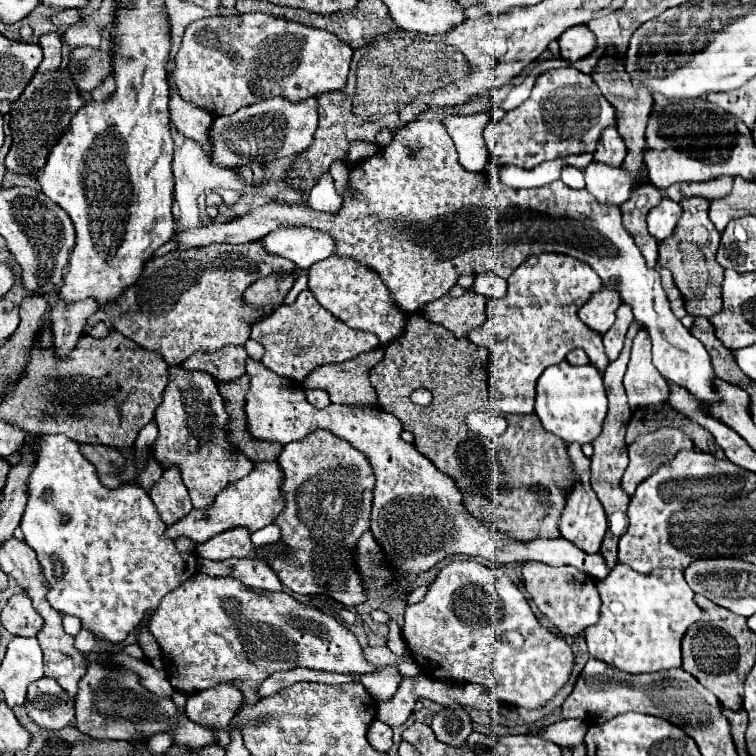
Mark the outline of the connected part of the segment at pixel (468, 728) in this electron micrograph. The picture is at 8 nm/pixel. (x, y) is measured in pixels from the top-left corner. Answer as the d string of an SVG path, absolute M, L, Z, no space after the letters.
M446 707L432 719L432 731L438 741L450 747L462 747L472 733L472 721L462 707Z

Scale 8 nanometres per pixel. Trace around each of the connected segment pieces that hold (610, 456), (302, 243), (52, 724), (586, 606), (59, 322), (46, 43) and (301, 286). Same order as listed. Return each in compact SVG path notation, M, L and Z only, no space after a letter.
M634 321L630 325L628 333L626 333L626 343L624 343L624 349L622 349L620 357L616 361L612 361L608 365L606 373L604 373L604 385L606 385L606 395L608 395L608 415L604 419L602 435L592 443L594 445L594 455L592 455L592 487L594 487L598 499L604 505L608 521L612 521L614 513L626 513L628 503L630 503L630 495L622 489L622 483L620 483L622 475L624 475L624 469L628 465L628 447L626 447L624 435L626 435L626 427L628 427L628 423L632 419L632 411L630 411L630 405L628 405L628 397L626 397L622 379L624 379L624 373L626 373L626 367L628 367L632 339L634 339L634 335L636 335L638 329L640 329L640 325Z
M276 229L262 243L270 253L294 261L300 269L310 269L312 263L334 255L330 233L318 233L314 229Z
M42 677L28 687L26 711L44 729L64 729L74 721L74 701L50 677Z
M528 561L522 565L522 575L524 575L524 585L532 597L532 601L538 605L538 609L550 619L550 623L562 633L576 637L580 635L588 625L598 621L598 611L600 611L600 597L596 593L596 585L590 577L584 573L576 573L574 569L566 569L566 573L558 579L558 569L550 567L546 563L538 561Z
M56 295L54 305L48 313L48 319L52 325L52 333L54 333L54 355L58 359L68 357L68 353L74 349L74 345L84 333L86 319L90 313L94 313L94 309L98 309L98 305L92 298L66 305Z
M52 31L52 33L46 33L40 37L40 45L44 49L44 61L40 63L38 71L44 73L44 71L54 71L60 67L60 61L62 61L62 37L60 33Z
M301 274L296 278L292 289L288 292L288 294L284 298L283 303L287 305L292 304L296 300L298 295L302 291L307 290L307 289L308 289L307 275Z

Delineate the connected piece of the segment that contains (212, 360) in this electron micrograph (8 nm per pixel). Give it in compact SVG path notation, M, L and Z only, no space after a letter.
M226 345L214 353L194 353L182 367L186 371L206 371L216 383L226 383L242 377L246 373L246 349L236 345Z

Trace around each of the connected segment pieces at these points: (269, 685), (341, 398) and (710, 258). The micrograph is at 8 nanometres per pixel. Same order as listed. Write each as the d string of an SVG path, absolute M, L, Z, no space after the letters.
M290 669L270 675L258 689L260 697L274 695L298 681L314 681L314 683L354 683L356 677L350 675L338 675L338 673L326 673L326 671L314 671L314 669Z
M378 347L374 351L362 353L356 359L350 359L346 363L338 363L338 365L322 365L318 369L314 369L314 373L310 373L306 377L306 381L302 383L306 389L324 389L330 393L332 403L338 405L354 405L354 407L378 407L378 399L376 399L376 391L370 385L370 371L384 359L384 349Z
M688 197L680 201L684 213L678 221L674 233L660 243L660 267L668 267L674 275L676 287L684 295L684 305L688 315L704 315L712 317L722 309L720 299L720 283L724 269L716 263L716 249L720 243L720 233L714 229L712 221L708 219L710 201L706 197Z

